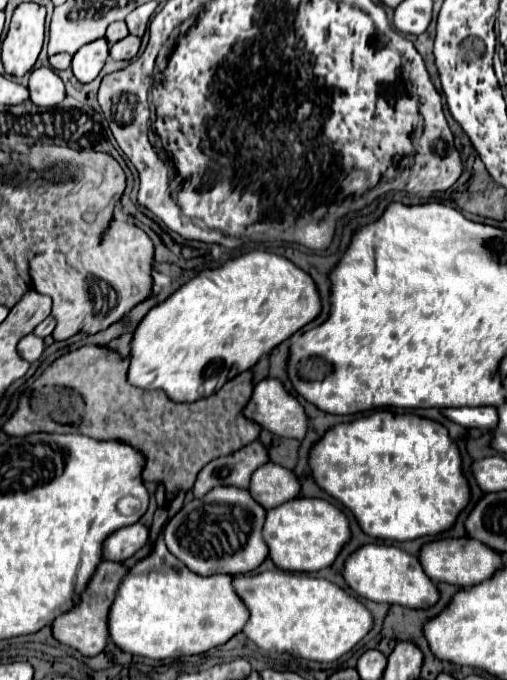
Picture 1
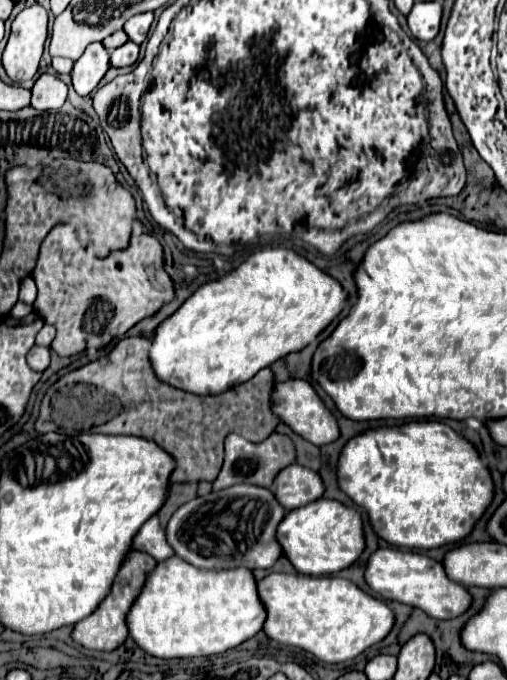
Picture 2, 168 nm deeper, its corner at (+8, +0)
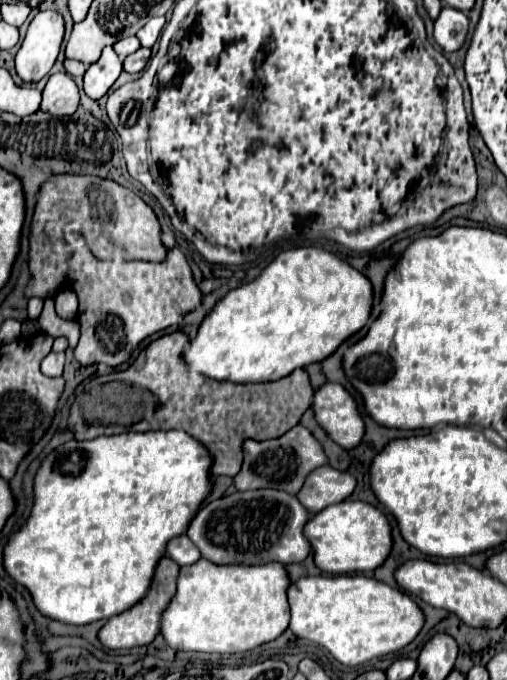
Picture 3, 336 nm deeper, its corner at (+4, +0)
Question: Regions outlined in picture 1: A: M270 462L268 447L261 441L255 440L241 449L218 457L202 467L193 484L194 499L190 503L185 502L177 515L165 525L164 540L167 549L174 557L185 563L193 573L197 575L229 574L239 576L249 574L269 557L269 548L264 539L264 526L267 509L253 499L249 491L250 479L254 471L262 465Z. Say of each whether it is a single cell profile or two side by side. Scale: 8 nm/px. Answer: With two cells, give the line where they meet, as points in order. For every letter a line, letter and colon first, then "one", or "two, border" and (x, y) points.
A: two, border (248, 488), (220, 485), (215, 486), (199, 498), (195, 498)

